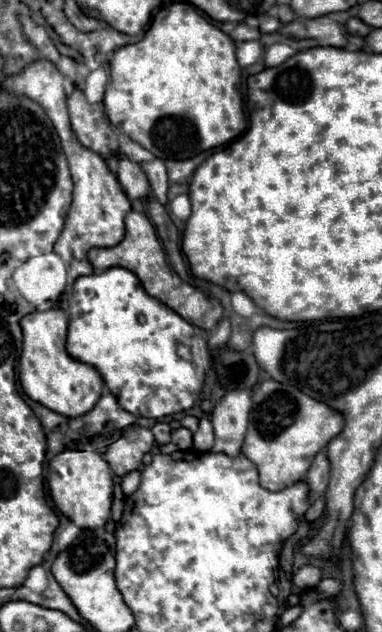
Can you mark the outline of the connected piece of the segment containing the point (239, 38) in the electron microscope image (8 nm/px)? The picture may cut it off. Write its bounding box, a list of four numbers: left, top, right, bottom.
[231,24,261,42]

